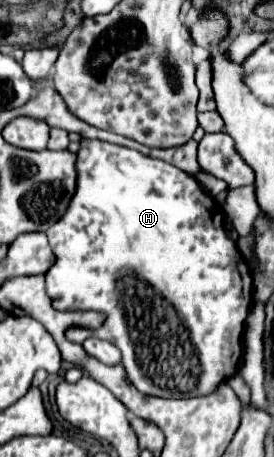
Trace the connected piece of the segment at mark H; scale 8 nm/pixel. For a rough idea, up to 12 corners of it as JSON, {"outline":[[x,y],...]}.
{"outline":[[81,140],[55,310],[147,396],[239,372],[253,276],[195,178]]}

